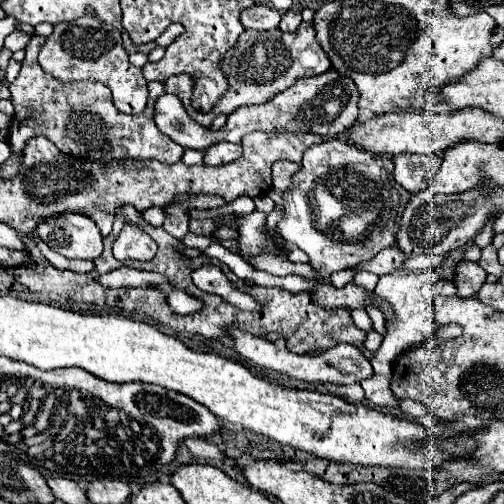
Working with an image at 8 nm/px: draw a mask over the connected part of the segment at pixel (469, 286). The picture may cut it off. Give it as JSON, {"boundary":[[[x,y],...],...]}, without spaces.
{"boundary":[[[462,260],[458,266],[456,266],[456,286],[458,286],[458,296],[460,298],[468,298],[468,296],[474,296],[480,286],[486,282],[486,272],[476,264],[476,262],[468,262],[468,260]]]}

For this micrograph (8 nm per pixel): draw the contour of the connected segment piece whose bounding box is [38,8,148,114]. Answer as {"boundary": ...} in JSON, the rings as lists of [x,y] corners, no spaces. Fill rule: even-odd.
{"boundary":[[[90,8],[84,16],[72,22],[62,22],[54,26],[54,32],[46,38],[40,52],[40,66],[44,72],[52,74],[60,82],[78,80],[98,80],[112,90],[114,106],[124,114],[140,114],[146,108],[146,80],[142,68],[136,68],[128,60],[128,52],[122,46],[122,34],[112,24],[100,20]]]}

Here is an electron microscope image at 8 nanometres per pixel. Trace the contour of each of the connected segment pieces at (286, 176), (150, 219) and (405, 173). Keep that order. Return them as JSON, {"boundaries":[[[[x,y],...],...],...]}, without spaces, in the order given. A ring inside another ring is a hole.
{"boundaries":[[[[280,160],[272,166],[272,186],[278,190],[288,190],[292,184],[292,176],[300,170],[300,164],[290,160]]],[[[164,206],[162,208],[148,208],[142,212],[142,218],[150,224],[150,226],[162,226],[164,220],[166,220],[166,212],[164,212]]],[[[396,154],[394,164],[394,180],[412,194],[426,190],[430,174],[436,176],[440,170],[440,158],[426,154]]]]}

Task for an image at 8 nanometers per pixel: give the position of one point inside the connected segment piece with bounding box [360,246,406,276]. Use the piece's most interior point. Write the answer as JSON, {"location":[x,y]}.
{"location":[388,260]}

